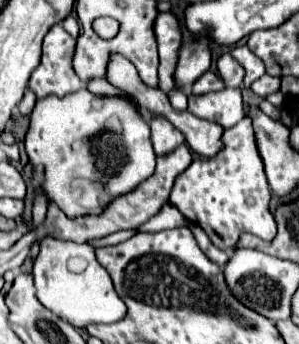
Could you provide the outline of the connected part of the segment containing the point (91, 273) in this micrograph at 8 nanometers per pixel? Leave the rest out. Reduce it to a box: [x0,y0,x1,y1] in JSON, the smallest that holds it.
[33,235,127,327]

